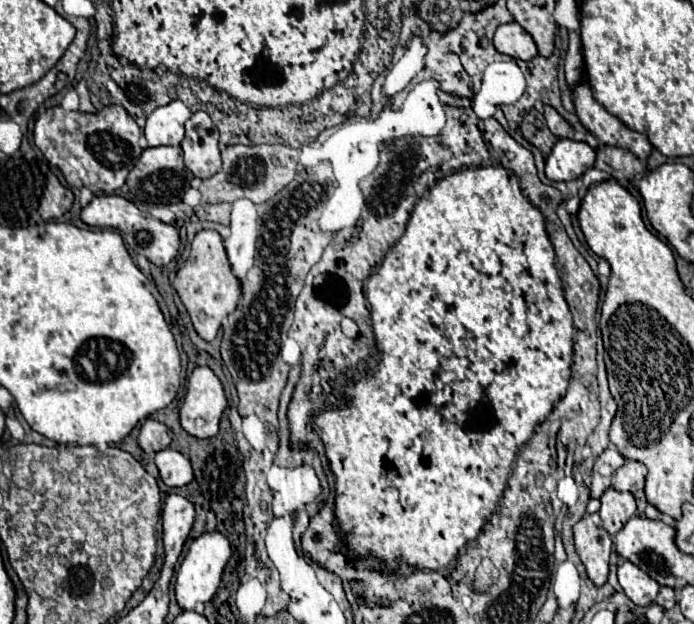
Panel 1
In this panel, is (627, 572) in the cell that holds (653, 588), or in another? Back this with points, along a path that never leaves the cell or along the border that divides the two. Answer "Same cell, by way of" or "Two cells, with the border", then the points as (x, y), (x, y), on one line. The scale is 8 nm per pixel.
Same cell, by way of (638, 582)

